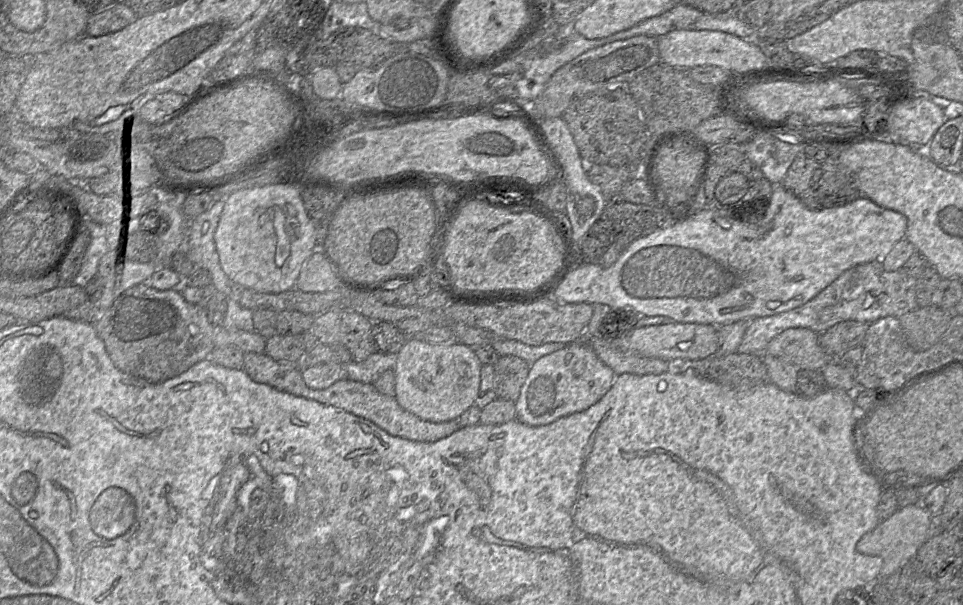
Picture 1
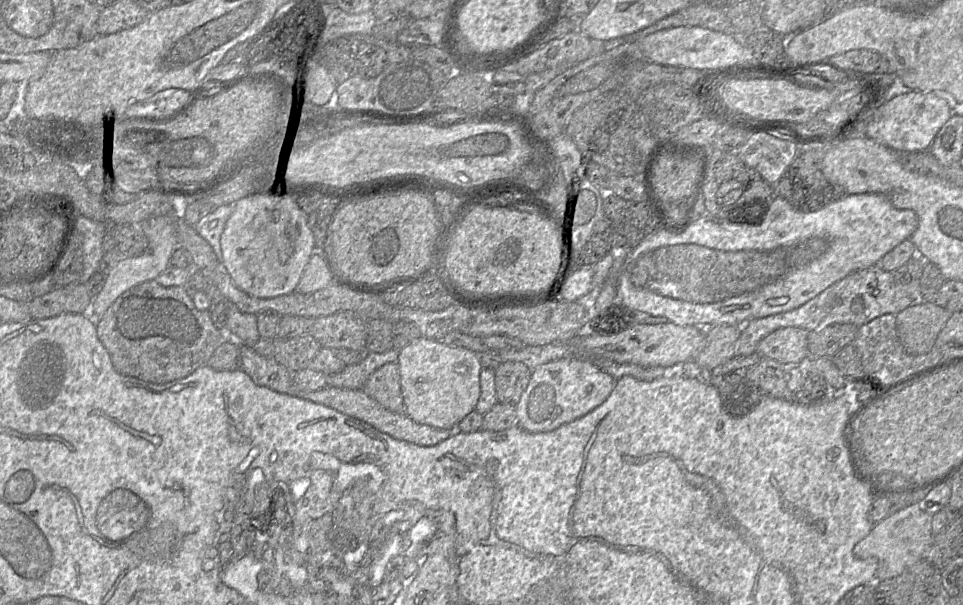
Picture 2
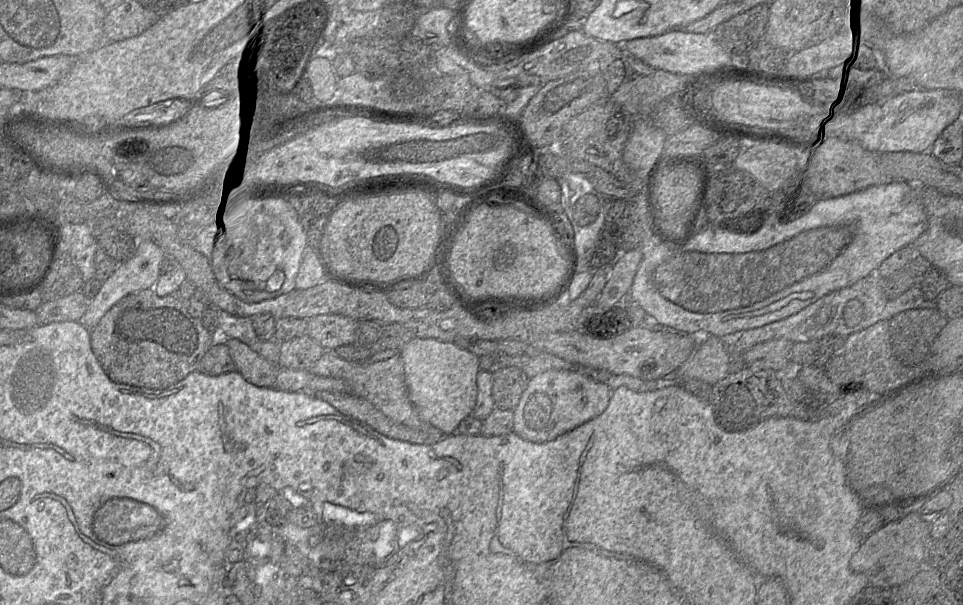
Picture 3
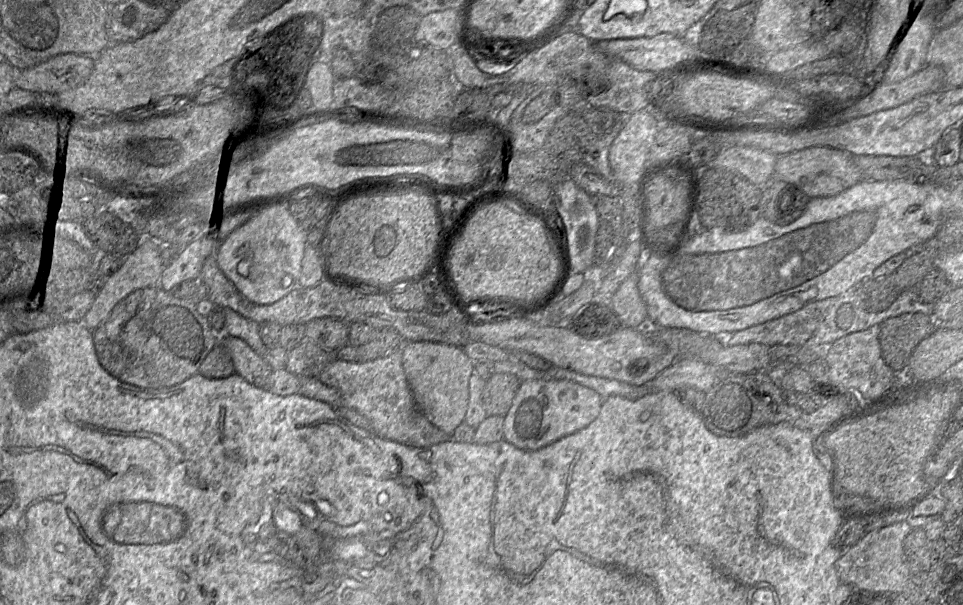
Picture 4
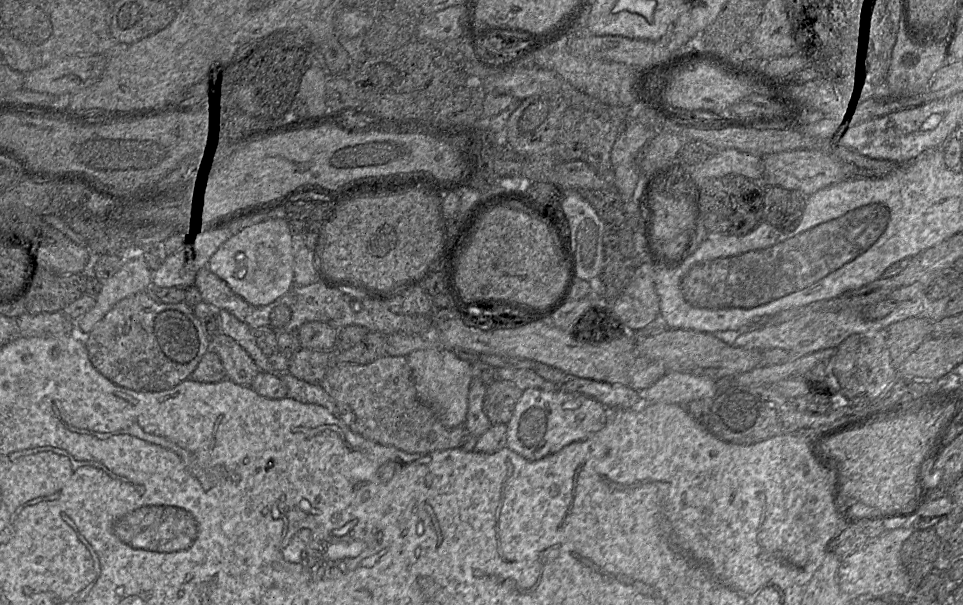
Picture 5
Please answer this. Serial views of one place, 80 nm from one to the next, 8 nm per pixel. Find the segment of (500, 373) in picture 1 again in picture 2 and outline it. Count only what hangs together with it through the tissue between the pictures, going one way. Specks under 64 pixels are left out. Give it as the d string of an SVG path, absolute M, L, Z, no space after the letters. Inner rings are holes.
M501 362L495 368L497 401L516 405L529 383L530 376L530 369L522 362Z

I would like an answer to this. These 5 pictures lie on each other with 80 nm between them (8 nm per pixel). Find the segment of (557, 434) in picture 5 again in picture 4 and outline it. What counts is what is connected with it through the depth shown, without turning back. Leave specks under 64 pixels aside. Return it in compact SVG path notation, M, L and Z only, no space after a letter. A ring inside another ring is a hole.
M566 379L522 381L504 416L504 439L523 450L537 450L589 425L599 414L603 398L595 390Z

